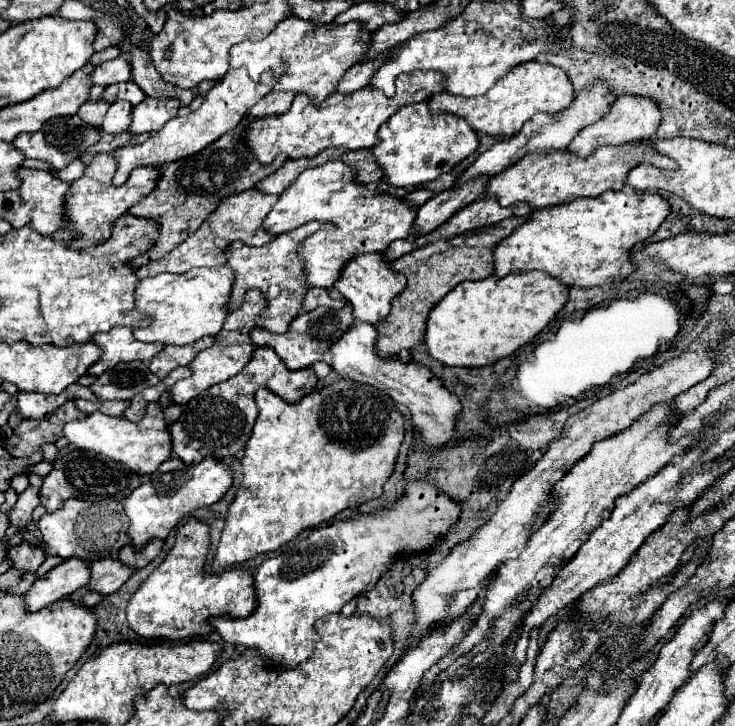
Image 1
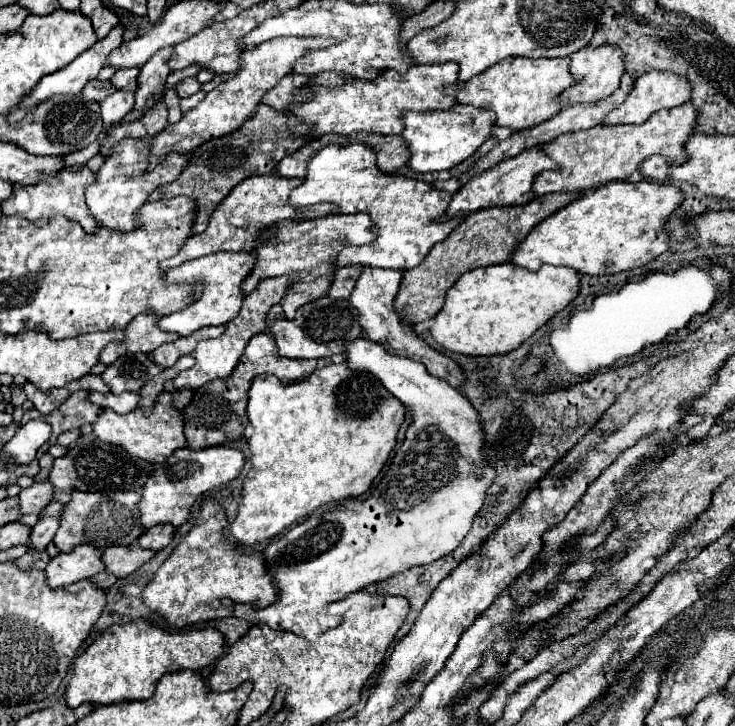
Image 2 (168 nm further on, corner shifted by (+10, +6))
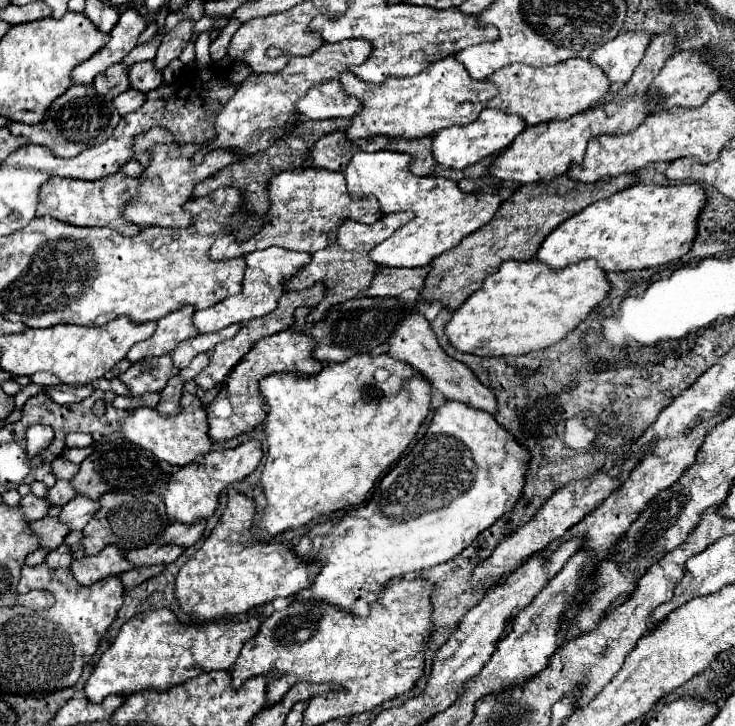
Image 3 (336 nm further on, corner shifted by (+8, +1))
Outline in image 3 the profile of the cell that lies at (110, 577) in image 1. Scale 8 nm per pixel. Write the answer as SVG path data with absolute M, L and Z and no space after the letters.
M149 545L143 549L135 549L125 553L125 557L133 563L135 569L151 567L151 565L169 565L175 561L185 549L177 545Z

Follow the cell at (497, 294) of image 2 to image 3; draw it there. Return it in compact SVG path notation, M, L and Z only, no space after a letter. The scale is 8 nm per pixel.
M537 259L505 261L499 271L475 291L445 325L449 343L463 353L479 357L523 355L545 349L573 331L589 311L605 299L609 283L595 261L583 259L559 271L549 271Z

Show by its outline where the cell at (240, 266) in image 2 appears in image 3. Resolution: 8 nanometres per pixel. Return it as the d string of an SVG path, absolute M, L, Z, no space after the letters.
M267 247L263 251L253 251L243 255L245 259L245 277L243 277L243 291L239 295L231 295L225 301L213 305L211 309L203 309L203 311L195 311L193 315L193 325L199 333L213 333L213 331L221 331L227 325L233 323L247 323L249 319L255 319L259 315L267 315L277 307L277 299L283 293L283 279L291 277L295 271L299 271L307 261L309 261L309 253L295 253L295 251L287 251L287 249L279 249L279 247Z

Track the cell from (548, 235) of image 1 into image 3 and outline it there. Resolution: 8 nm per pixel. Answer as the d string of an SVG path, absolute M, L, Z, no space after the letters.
M635 183L563 221L545 237L535 259L551 269L563 269L575 261L591 257L605 273L665 265L683 257L691 249L697 217L703 205L705 191L699 185L659 187Z

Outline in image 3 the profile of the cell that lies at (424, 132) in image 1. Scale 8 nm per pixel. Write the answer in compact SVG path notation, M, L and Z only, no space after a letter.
M483 109L481 115L469 123L469 125L453 125L443 131L437 131L431 135L433 139L433 157L437 165L449 167L449 169L465 169L485 157L491 157L495 153L501 153L505 147L513 143L513 139L525 129L523 119L517 115L507 115L497 109Z

